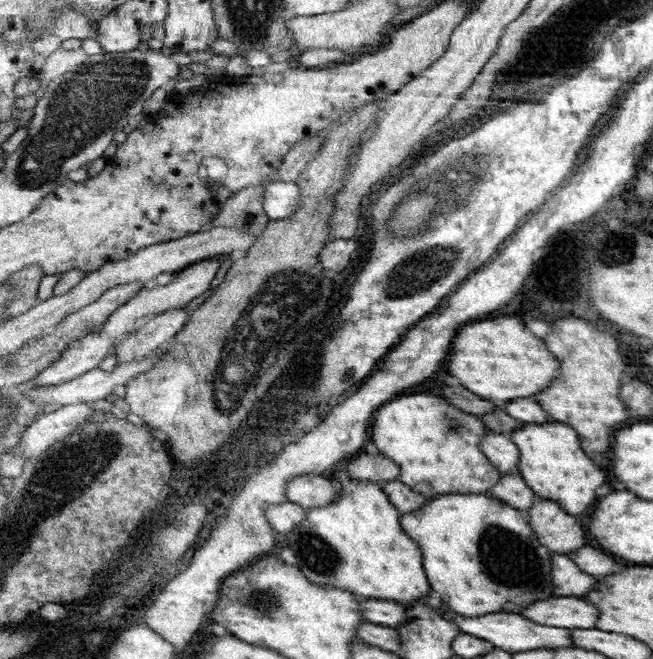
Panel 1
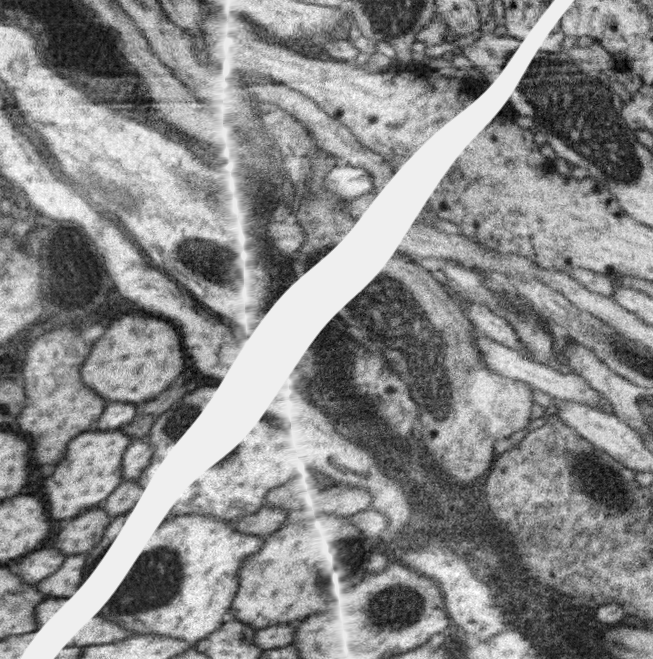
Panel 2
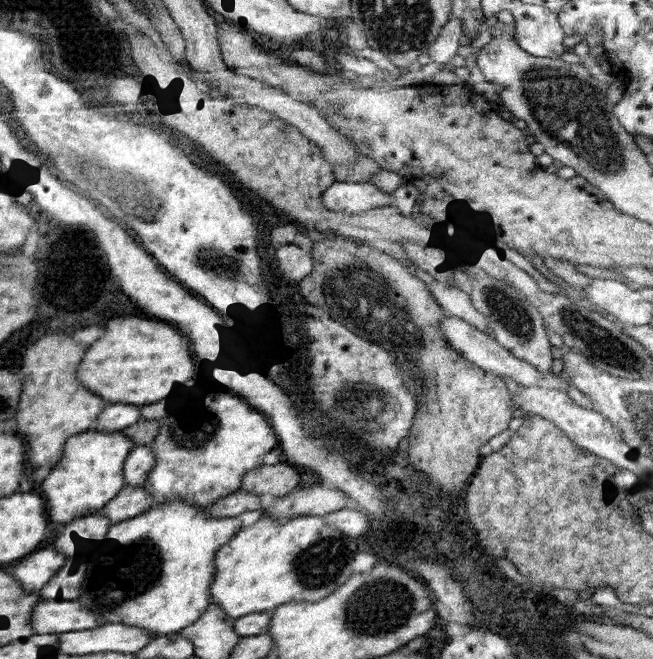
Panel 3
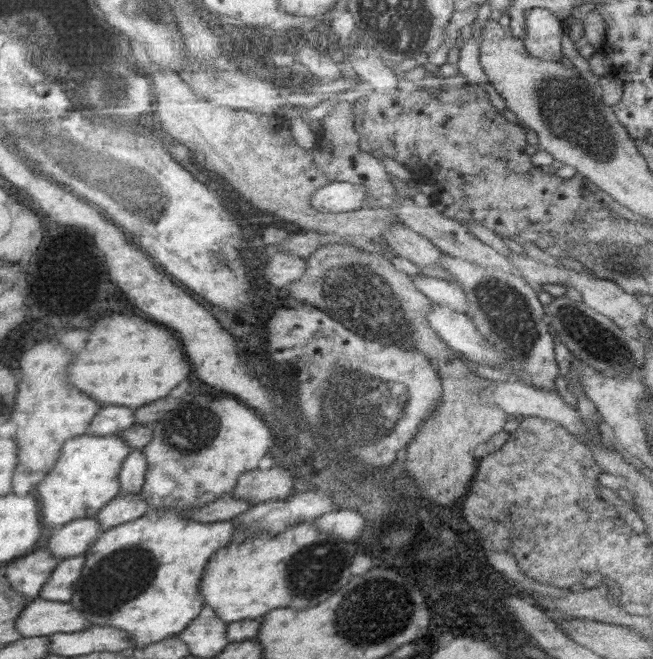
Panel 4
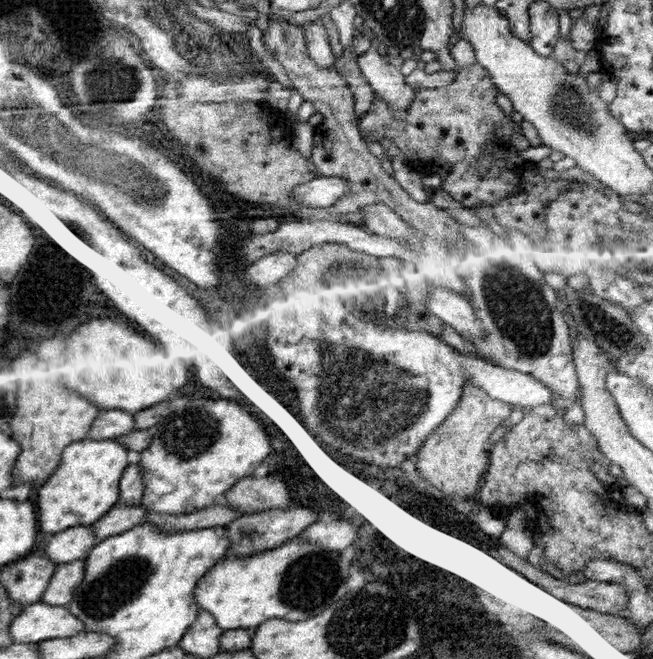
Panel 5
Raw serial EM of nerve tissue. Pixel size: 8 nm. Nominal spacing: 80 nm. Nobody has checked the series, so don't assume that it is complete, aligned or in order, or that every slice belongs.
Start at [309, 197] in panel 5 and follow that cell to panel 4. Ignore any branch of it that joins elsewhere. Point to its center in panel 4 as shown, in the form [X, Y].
[337, 197]

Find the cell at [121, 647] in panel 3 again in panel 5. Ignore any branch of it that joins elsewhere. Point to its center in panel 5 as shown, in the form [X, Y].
[85, 645]

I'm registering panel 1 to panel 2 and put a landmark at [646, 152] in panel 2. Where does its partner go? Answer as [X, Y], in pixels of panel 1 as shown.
[13, 153]

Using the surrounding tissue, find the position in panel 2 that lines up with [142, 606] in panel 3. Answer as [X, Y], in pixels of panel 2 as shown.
[155, 623]

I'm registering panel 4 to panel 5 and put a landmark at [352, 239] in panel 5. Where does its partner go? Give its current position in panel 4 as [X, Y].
[354, 244]

